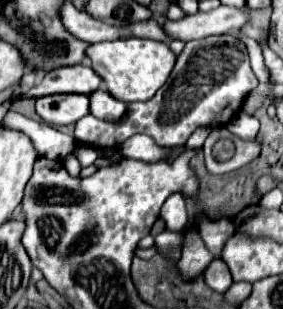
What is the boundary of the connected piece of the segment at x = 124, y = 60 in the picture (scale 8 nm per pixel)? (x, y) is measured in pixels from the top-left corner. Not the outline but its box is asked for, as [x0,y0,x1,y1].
[88,39,176,103]

